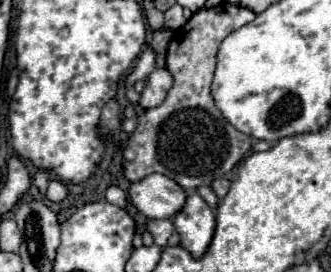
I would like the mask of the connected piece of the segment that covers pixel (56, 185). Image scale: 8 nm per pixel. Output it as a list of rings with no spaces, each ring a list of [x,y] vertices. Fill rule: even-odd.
[[[51,180],[49,188],[47,188],[47,198],[49,198],[49,200],[61,202],[67,194],[69,194],[69,188],[67,188],[65,182],[61,182],[61,180]]]

